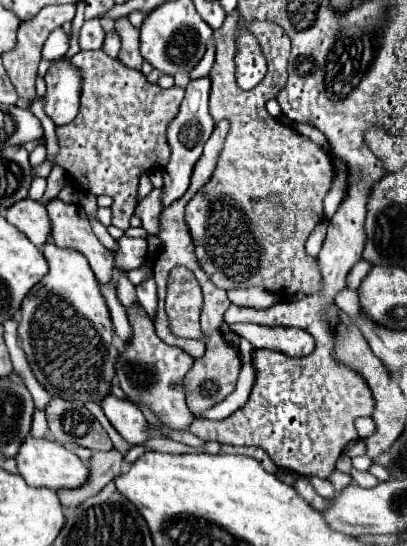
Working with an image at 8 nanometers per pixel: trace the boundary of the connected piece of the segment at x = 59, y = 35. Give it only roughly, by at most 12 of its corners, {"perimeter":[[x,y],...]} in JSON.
{"perimeter":[[57,28],[43,46],[43,60],[55,60],[69,50],[67,36]]}

